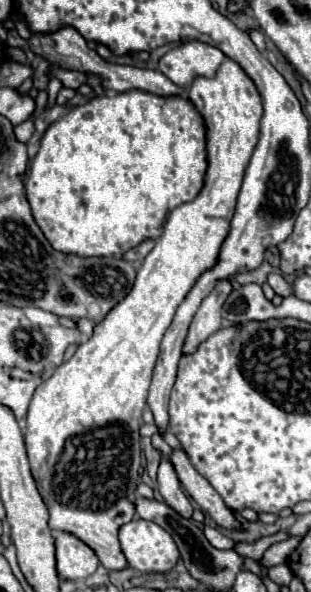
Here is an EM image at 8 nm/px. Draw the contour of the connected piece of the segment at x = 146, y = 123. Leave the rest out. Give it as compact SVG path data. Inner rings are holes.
M130 90L130 92L116 94L116 96L92 98L90 102L76 106L74 110L70 110L60 120L56 120L54 124L48 126L48 130L40 142L40 150L30 164L30 178L26 182L26 198L32 208L32 216L34 216L36 224L42 228L44 236L48 238L48 242L52 244L54 250L64 252L64 254L76 254L82 258L122 256L124 252L128 252L130 248L136 248L144 240L158 240L160 238L168 212L184 202L194 200L200 194L200 190L204 186L206 170L208 170L206 124L204 124L204 118L200 116L200 112L194 108L194 104L182 96L158 96L158 94L150 94L150 92L142 92L142 90Z

